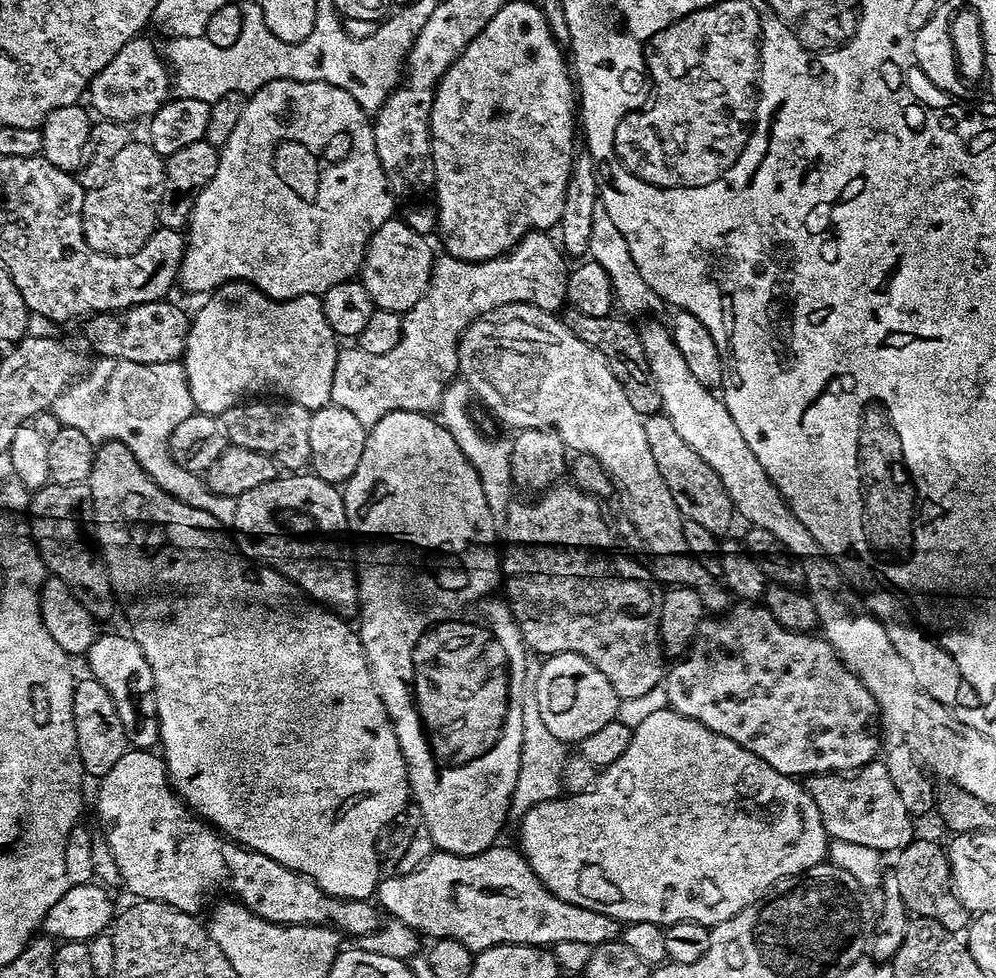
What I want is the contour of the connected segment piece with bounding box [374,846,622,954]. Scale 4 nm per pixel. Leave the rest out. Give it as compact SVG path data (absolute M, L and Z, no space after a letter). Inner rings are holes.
M500 847L473 856L433 851L412 873L384 876L376 886L375 899L391 919L410 926L421 937L457 940L473 954L499 944L586 942L595 946L621 935L621 921L562 902L542 886L523 852Z

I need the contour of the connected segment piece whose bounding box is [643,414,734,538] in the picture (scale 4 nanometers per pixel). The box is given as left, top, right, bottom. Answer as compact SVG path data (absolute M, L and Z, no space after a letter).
M657 414L647 417L643 425L654 466L658 466L658 474L662 474L662 482L666 482L681 516L690 522L698 522L702 530L710 530L716 537L723 537L723 532L734 521L734 509L730 494L726 494L718 474L714 474L714 470L710 470L710 466L706 466L706 462L702 462L702 458L698 458L698 454L694 454L686 442L682 442L670 418Z

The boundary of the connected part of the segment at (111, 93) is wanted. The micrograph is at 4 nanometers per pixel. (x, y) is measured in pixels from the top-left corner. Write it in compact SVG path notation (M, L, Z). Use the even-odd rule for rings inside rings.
M139 35L135 36L130 42L126 42L124 51L114 54L114 58L110 58L110 62L106 67L89 82L86 104L99 119L112 120L115 124L131 125L133 123L132 120L141 119L140 121L143 121L145 118L155 114L164 104L164 101L169 99L170 69L167 63L164 63L161 59L160 61L144 60L143 52L148 52L152 48L151 42L144 39L143 35Z

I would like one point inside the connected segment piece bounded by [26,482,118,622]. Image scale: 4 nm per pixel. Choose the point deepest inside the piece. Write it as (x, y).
(62, 538)

